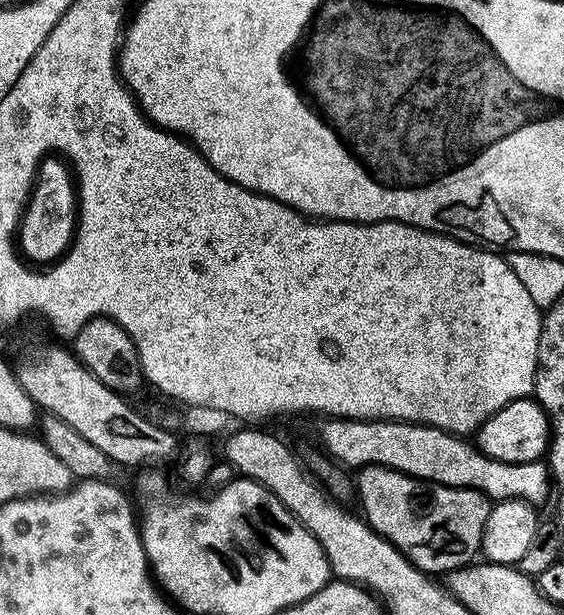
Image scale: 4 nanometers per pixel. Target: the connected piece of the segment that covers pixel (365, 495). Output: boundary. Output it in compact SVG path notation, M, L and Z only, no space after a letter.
M367 464L354 476L363 519L425 574L447 574L477 559L493 501L473 488L430 484L393 468Z

